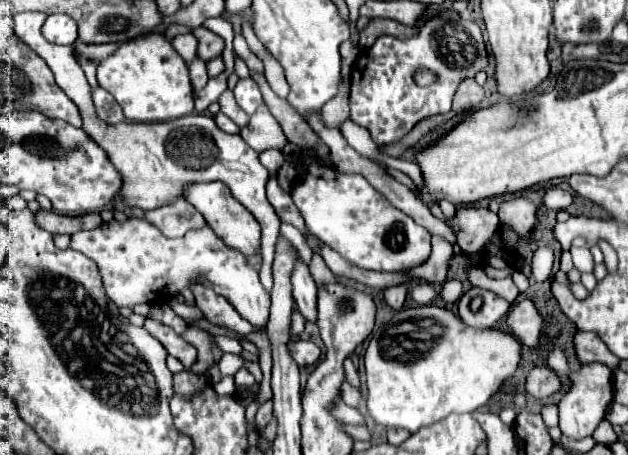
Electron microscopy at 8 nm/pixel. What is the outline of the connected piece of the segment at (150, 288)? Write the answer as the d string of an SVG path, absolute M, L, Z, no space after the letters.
M112 220L94 230L72 234L70 248L86 254L98 264L106 294L116 306L132 308L142 302L150 304L168 300L190 284L202 282L202 286L224 296L238 314L256 328L256 332L266 330L270 294L260 284L258 270L248 264L244 254L230 250L222 240L218 240L210 226L187 232L185 238L166 238L146 220Z

